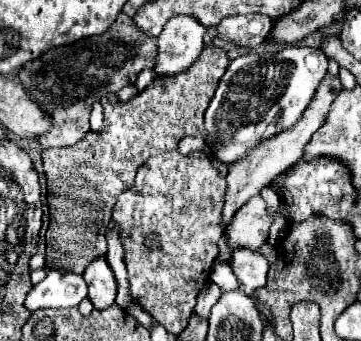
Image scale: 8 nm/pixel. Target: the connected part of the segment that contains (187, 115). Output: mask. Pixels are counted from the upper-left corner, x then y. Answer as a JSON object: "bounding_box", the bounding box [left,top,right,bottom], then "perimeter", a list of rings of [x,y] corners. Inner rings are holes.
{"bounding_box":[43,45,229,273],"perimeter":[[[205,45],[199,59],[179,75],[157,77],[145,91],[125,103],[103,101],[105,125],[99,133],[87,133],[73,147],[43,149],[47,175],[47,201],[51,223],[47,231],[47,267],[83,273],[85,267],[107,253],[105,233],[111,225],[117,195],[133,185],[135,173],[149,157],[173,151],[187,137],[205,137],[203,113],[229,65],[227,51]]]}

